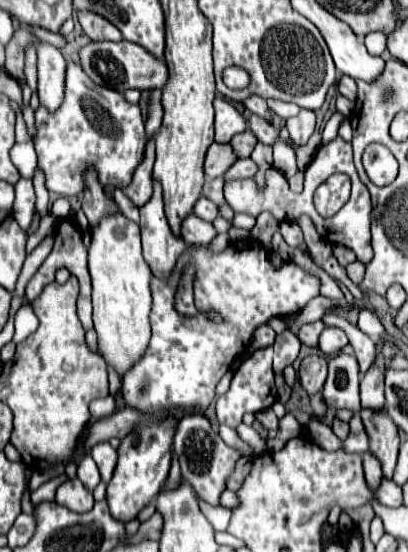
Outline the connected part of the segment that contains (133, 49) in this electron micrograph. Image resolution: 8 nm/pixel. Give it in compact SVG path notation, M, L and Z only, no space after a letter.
M92 41L80 49L80 65L86 71L86 75L92 79L92 83L100 87L110 87L118 93L124 93L128 89L156 89L164 87L168 73L166 63L158 61L154 55L144 51L140 45L130 41Z

